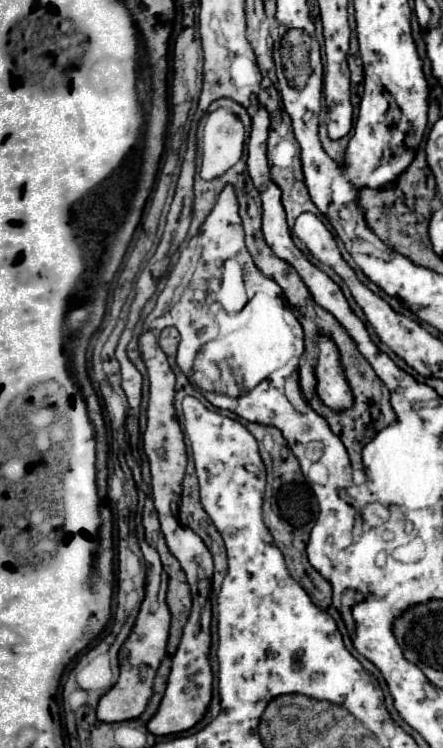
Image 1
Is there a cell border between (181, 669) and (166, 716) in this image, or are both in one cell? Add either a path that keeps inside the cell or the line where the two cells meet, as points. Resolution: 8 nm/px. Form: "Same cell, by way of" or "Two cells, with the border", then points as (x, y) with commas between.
Same cell, by way of (174, 693)

